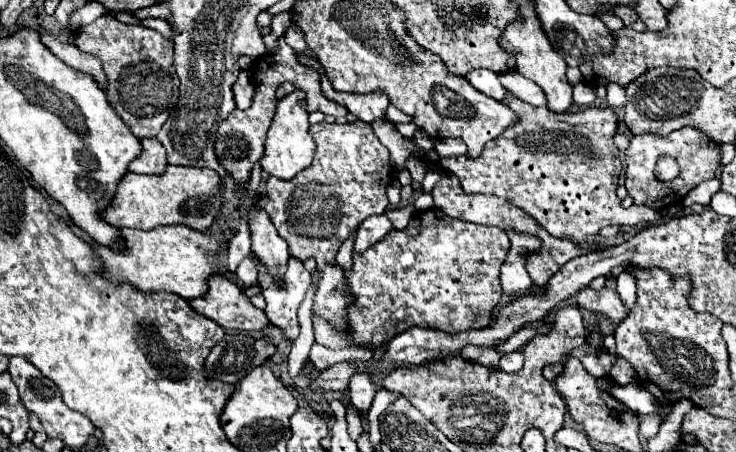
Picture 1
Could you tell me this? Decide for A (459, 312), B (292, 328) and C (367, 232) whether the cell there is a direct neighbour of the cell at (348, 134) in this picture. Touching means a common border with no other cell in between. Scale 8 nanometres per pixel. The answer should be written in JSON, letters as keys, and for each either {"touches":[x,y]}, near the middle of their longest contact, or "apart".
{"A":{"touches":[348,313]},"B":{"touches":[297,257]},"C":{"touches":[366,219]}}

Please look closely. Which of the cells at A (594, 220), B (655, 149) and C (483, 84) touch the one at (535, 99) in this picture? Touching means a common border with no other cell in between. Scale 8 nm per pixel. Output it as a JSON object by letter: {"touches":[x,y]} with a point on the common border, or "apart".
{"A":{"touches":[528,102]},"B":"apart","C":{"touches":[501,84]}}

